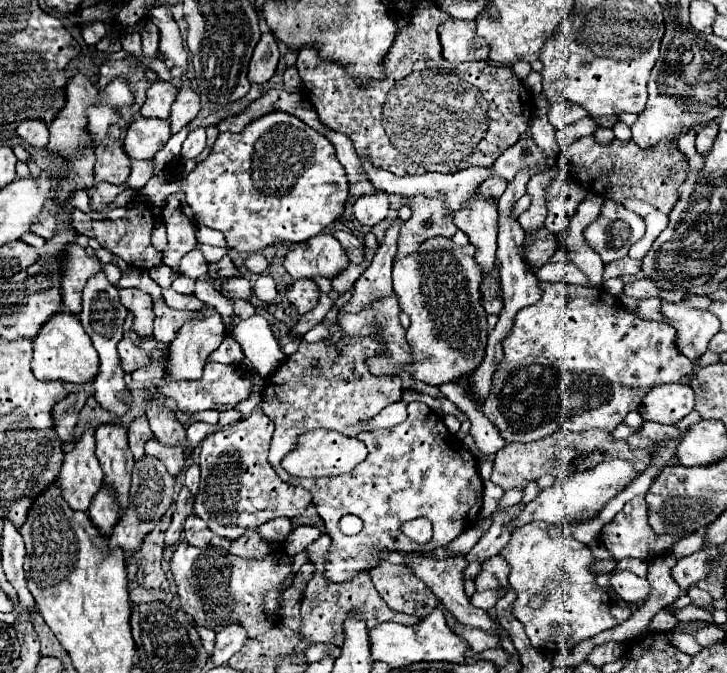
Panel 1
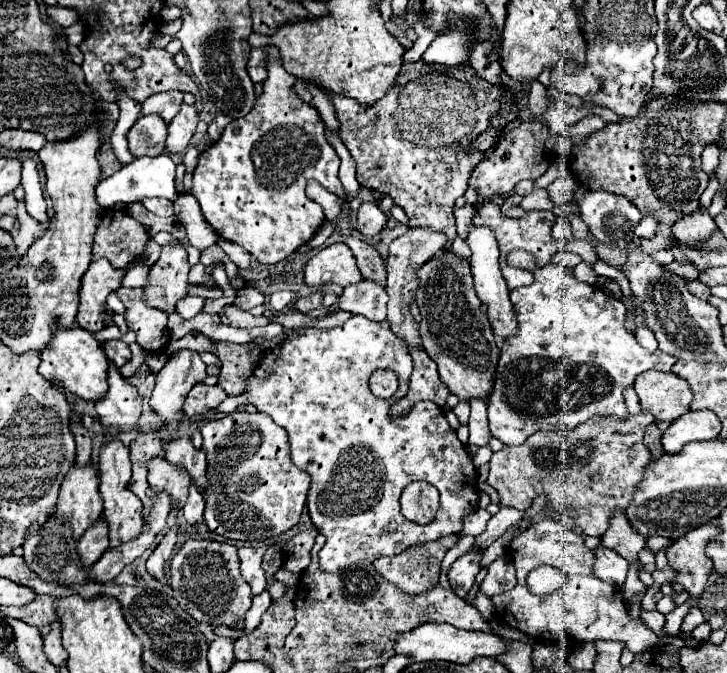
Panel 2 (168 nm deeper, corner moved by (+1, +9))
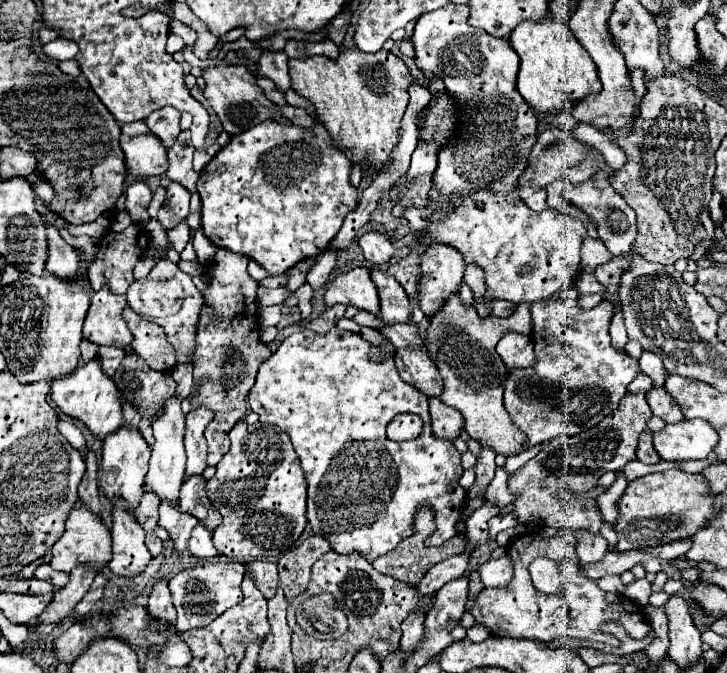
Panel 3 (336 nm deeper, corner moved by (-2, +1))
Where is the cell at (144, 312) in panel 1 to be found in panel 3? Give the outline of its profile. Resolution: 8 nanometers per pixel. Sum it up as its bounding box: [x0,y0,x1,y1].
[123,306,175,372]

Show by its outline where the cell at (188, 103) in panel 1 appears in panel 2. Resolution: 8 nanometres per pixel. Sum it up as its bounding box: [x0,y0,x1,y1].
[166,104,198,154]

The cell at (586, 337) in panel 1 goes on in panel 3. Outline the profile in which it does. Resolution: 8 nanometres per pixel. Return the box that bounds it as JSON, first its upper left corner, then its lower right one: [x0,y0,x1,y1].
[505,300,641,446]

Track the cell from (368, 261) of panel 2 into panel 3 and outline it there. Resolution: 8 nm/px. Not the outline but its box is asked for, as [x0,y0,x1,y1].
[371,270,411,324]

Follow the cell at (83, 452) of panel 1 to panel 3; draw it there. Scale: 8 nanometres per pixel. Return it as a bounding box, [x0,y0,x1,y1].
[49,506,111,574]

